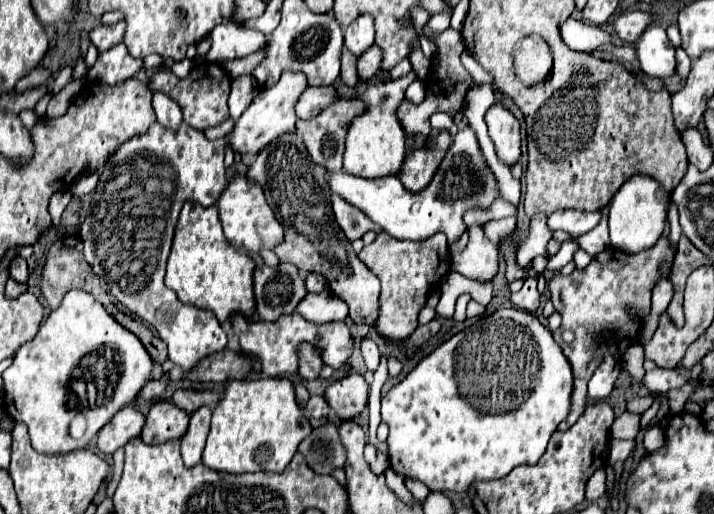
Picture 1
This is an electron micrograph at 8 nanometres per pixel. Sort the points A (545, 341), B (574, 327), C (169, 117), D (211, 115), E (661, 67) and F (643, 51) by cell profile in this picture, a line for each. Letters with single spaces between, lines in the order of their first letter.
A
B
C
D
E F

